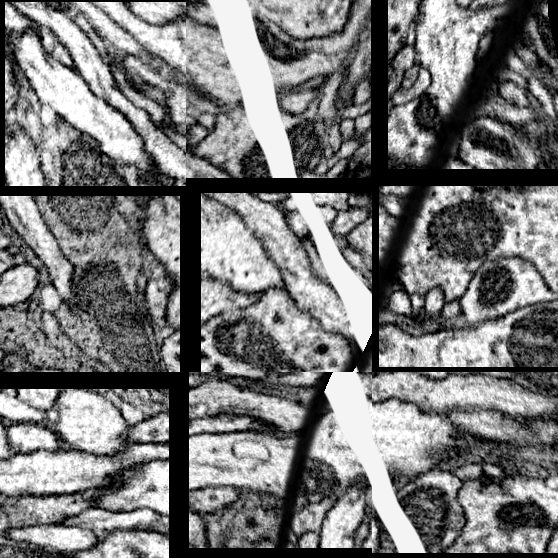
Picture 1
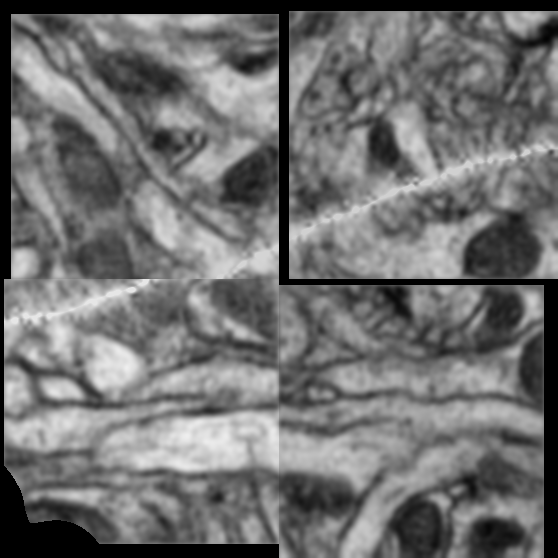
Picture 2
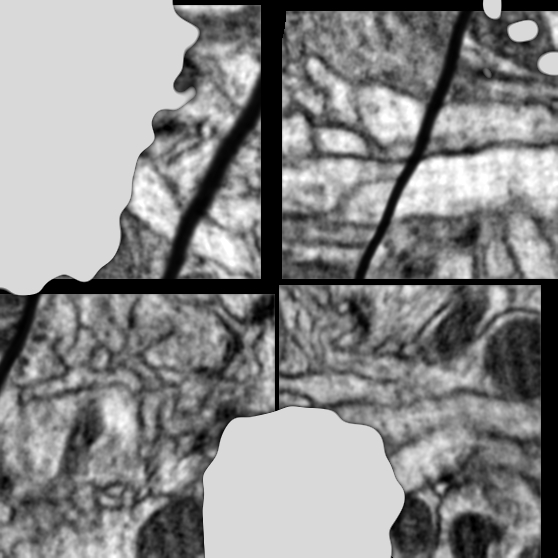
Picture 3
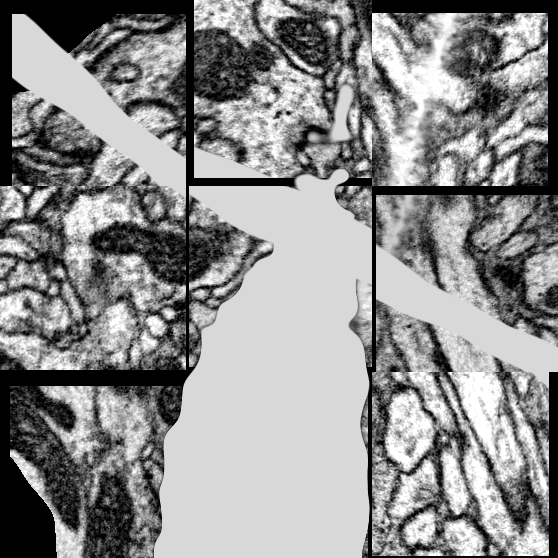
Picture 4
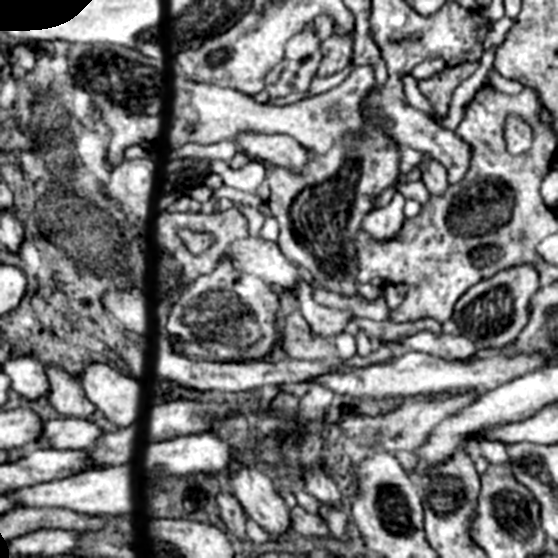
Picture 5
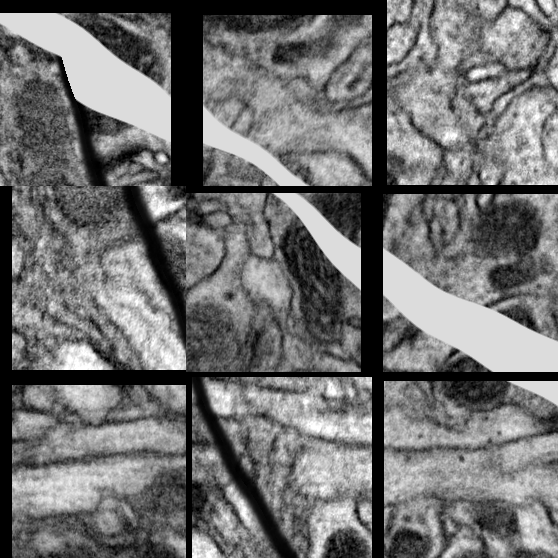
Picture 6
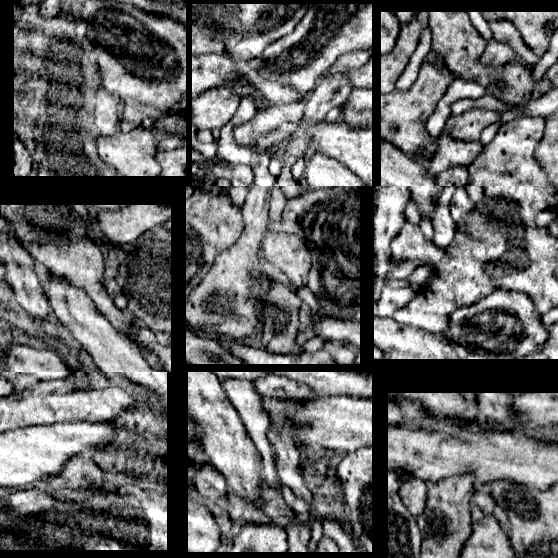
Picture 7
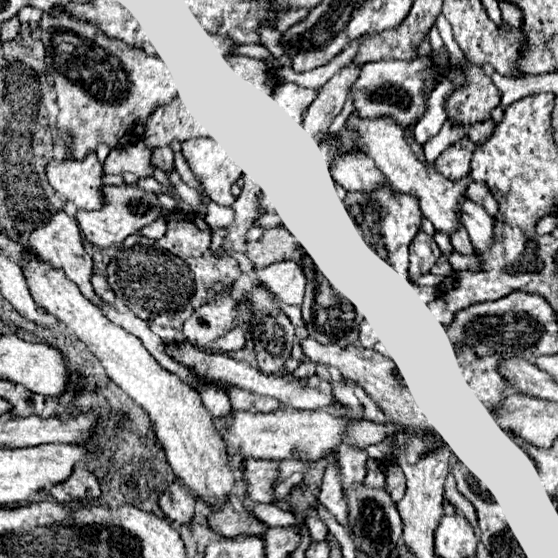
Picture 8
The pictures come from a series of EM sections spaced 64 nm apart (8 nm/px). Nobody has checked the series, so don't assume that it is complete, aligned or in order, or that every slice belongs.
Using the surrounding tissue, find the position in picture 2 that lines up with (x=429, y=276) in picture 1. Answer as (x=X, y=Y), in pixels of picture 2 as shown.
(x=437, y=298)

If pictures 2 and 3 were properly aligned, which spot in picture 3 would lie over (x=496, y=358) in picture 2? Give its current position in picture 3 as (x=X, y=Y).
(x=458, y=353)

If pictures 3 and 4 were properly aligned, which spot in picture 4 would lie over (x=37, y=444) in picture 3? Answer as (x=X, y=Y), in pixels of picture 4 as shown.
(x=121, y=283)

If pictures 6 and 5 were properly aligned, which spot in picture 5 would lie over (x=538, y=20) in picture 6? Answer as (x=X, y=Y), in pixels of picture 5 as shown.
(x=478, y=14)

